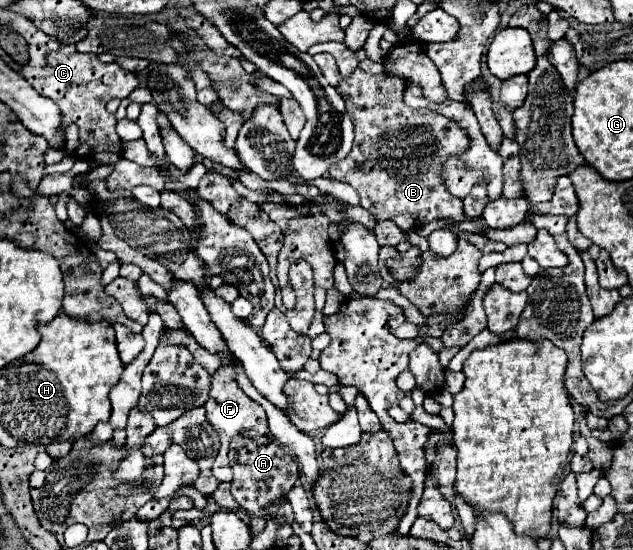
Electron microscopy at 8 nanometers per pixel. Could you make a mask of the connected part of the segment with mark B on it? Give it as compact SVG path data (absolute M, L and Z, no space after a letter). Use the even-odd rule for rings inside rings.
M355 69L349 77L341 79L337 91L343 97L347 113L351 115L351 121L355 125L355 145L351 153L343 161L339 161L339 165L347 165L347 171L333 169L333 173L343 173L343 181L355 181L355 191L361 199L361 207L371 211L377 221L391 219L401 229L415 229L417 225L425 225L445 217L455 221L469 221L469 217L463 213L463 201L447 191L441 175L441 167L445 165L445 161L449 157L463 155L471 145L471 139L463 127L429 109L407 107L401 99L401 93L395 93L395 77L383 77L383 73L371 75Z

